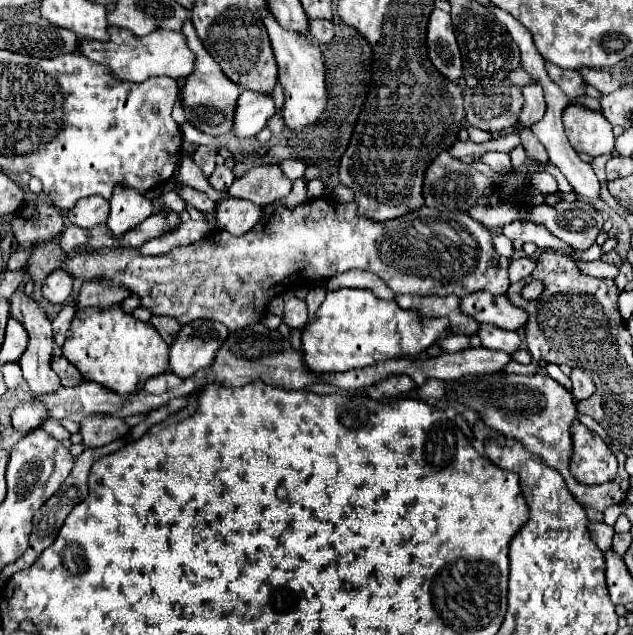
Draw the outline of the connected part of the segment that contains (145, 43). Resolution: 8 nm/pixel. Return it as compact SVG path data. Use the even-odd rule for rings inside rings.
M109 27L109 33L108 41L80 39L76 45L76 53L88 57L94 63L106 65L112 77L120 81L146 81L150 77L162 77L162 75L182 79L188 77L188 73L192 73L194 53L188 49L186 37L180 31L160 29L156 33L150 33L148 37L136 37L126 29Z

